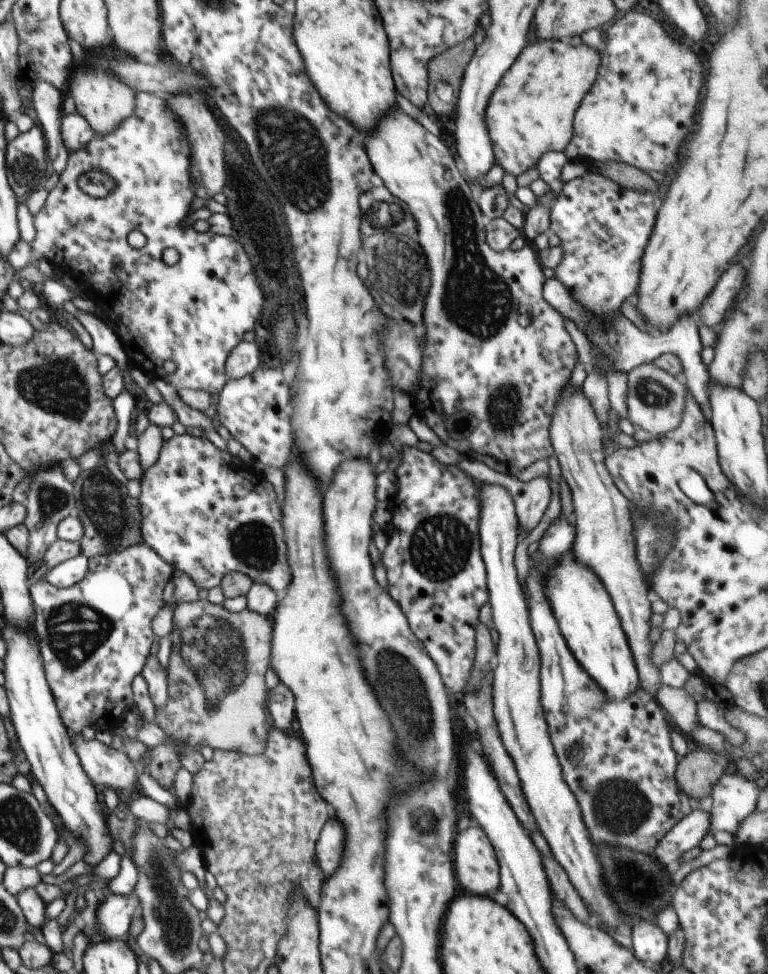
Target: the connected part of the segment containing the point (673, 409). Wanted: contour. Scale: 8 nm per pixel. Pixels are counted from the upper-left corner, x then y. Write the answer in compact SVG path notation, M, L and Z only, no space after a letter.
M647 363L632 368L627 374L627 413L628 420L636 429L642 429L652 437L664 435L674 430L686 408L686 388L683 377L670 376L668 372Z

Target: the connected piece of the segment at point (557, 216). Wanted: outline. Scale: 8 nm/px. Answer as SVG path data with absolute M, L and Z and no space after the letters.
M592 168L584 176L568 180L560 196L556 196L553 201L549 213L549 231L559 237L560 248L564 252L562 262L554 268L554 279L560 280L570 290L570 294L602 322L610 322L614 314L620 313L621 305L625 300L631 303L637 301L642 256L656 224L655 197L656 194L650 190L638 192L638 190L622 188L620 184Z

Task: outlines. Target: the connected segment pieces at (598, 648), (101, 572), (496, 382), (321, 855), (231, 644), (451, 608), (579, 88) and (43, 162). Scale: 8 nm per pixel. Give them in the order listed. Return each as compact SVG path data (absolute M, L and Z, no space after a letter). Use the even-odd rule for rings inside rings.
M566 554L560 564L552 566L552 570L548 572L546 596L576 662L602 688L606 698L624 700L632 695L640 685L632 650L628 646L612 600L596 574L590 568L584 568L582 562L576 562L572 554Z
M132 544L122 552L112 552L112 554L102 554L89 559L88 572L86 576L74 586L69 588L57 588L49 584L44 579L39 580L36 584L28 588L30 598L32 598L32 606L34 606L35 614L35 630L37 635L38 647L43 659L45 678L52 692L54 702L56 704L60 720L66 728L69 735L82 733L82 730L87 726L92 727L96 731L114 731L124 724L126 712L130 712L135 706L133 700L133 691L131 688L134 678L142 673L146 665L150 648L154 644L154 632L152 631L152 621L157 613L167 603L164 602L163 594L166 583L172 580L174 569L170 564L162 560L152 548L146 544Z
M392 108L376 128L366 134L366 152L388 192L408 206L416 222L416 240L430 264L432 286L424 302L428 336L420 388L411 398L413 409L426 420L444 445L470 460L496 460L506 466L506 474L516 477L537 460L555 455L549 434L552 416L578 360L576 346L564 327L564 318L542 296L542 286L547 279L538 264L538 256L526 244L517 251L495 251L486 244L481 210L472 196L470 184L462 176L458 161L439 134L428 132L400 108ZM460 410L476 416L479 424L469 438L456 441L446 436L444 420Z
M334 816L328 818L316 842L316 860L327 877L332 876L340 868L345 844L340 820Z
M196 600L196 602L179 603L173 613L173 625L174 630L171 632L170 637L172 640L172 653L170 656L170 666L168 666L168 700L164 704L164 708L158 708L155 711L156 723L162 728L166 734L168 734L168 742L166 744L160 744L156 748L149 748L145 754L146 758L146 773L150 775L162 788L165 790L174 788L174 778L176 778L176 772L182 768L180 764L180 746L182 744L188 744L188 748L196 748L201 750L201 746L206 744L215 750L236 750L236 752L242 752L243 754L264 754L266 750L266 738L268 738L268 712L266 712L267 706L267 687L265 684L265 674L269 667L271 667L271 641L273 624L271 617L264 617L263 615L252 612L252 610L242 610L242 612L230 612L226 610L224 606L218 604L212 604L208 600Z
M400 445L400 449L402 460L395 471L398 493L391 501L392 521L383 529L388 536L388 546L381 553L388 594L400 606L412 633L436 664L443 684L456 694L462 692L468 684L476 655L475 636L479 611L489 600L486 566L480 554L478 534L478 488L476 481L458 466L442 464L431 453L424 453L415 447Z
M548 40L527 45L504 74L496 90L492 92L485 109L486 129L492 142L495 163L505 172L517 177L534 168L544 152L563 152L574 136L572 128L574 110L578 110L583 97L594 85L601 62L601 52L586 44L573 46L568 40L562 42Z
M34 126L7 144L6 174L10 188L19 200L25 200L50 173L46 156L46 140L42 129Z

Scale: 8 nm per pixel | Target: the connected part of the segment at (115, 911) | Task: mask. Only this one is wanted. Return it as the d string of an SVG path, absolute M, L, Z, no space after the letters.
M130 892L126 896L110 894L99 897L96 908L96 936L102 938L127 940L129 928L134 916L140 916L142 906L136 896L136 892Z

